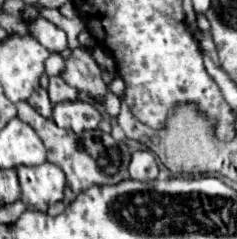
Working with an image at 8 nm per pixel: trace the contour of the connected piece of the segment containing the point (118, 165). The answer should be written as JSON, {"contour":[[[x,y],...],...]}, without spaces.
{"contour":[[[16,102],[18,118],[26,124],[30,124],[36,134],[42,138],[46,150],[48,150],[48,162],[60,166],[66,174],[66,184],[74,194],[98,184],[118,184],[128,178],[128,164],[130,164],[130,150],[124,142],[116,142],[110,134],[104,134],[102,130],[90,130],[82,134],[74,134],[68,130],[58,128],[52,120],[40,116],[28,102]]]}

